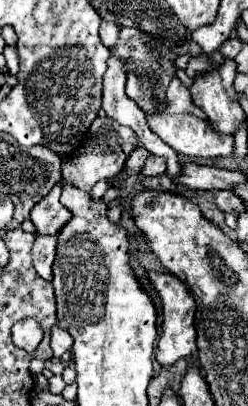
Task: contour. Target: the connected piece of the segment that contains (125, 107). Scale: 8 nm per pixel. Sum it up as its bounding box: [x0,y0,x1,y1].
[101,56,181,180]

